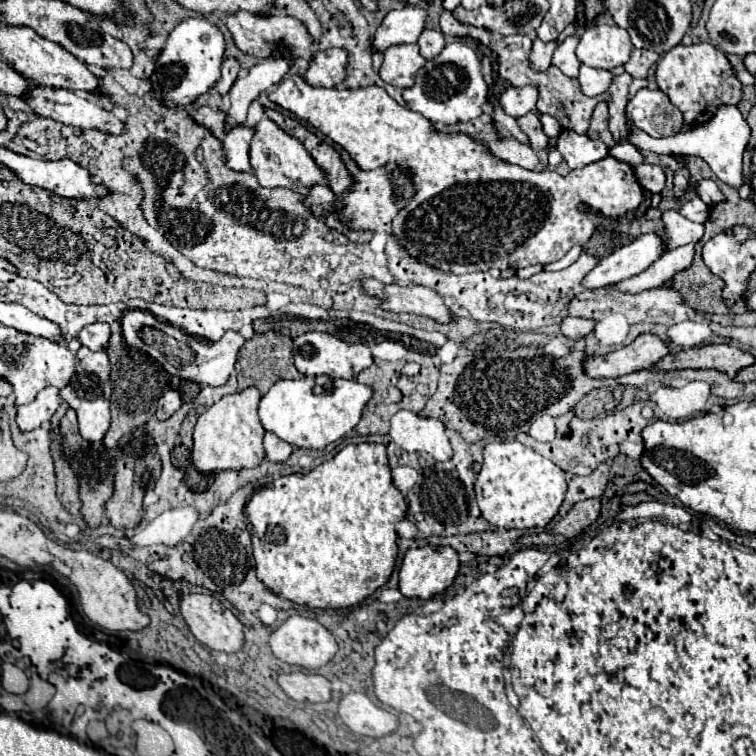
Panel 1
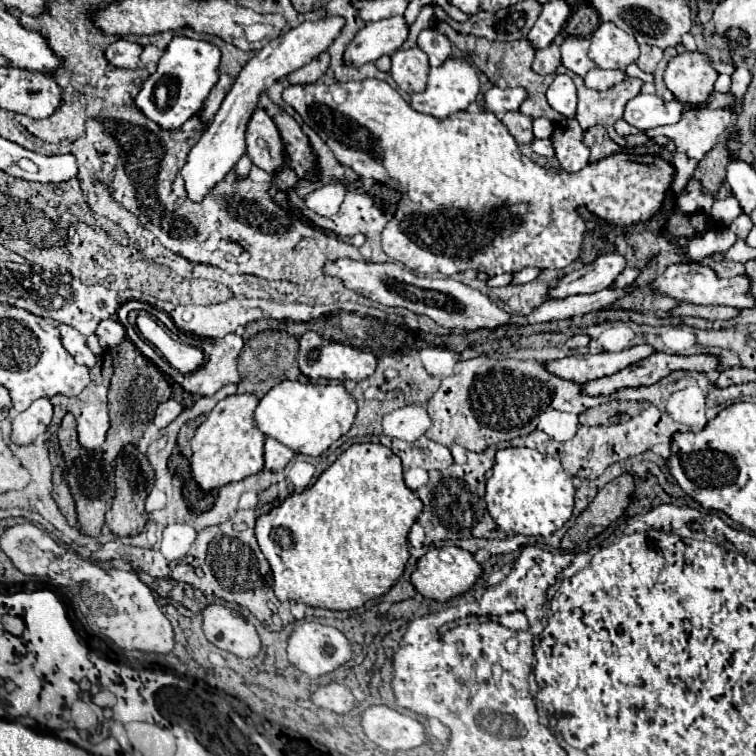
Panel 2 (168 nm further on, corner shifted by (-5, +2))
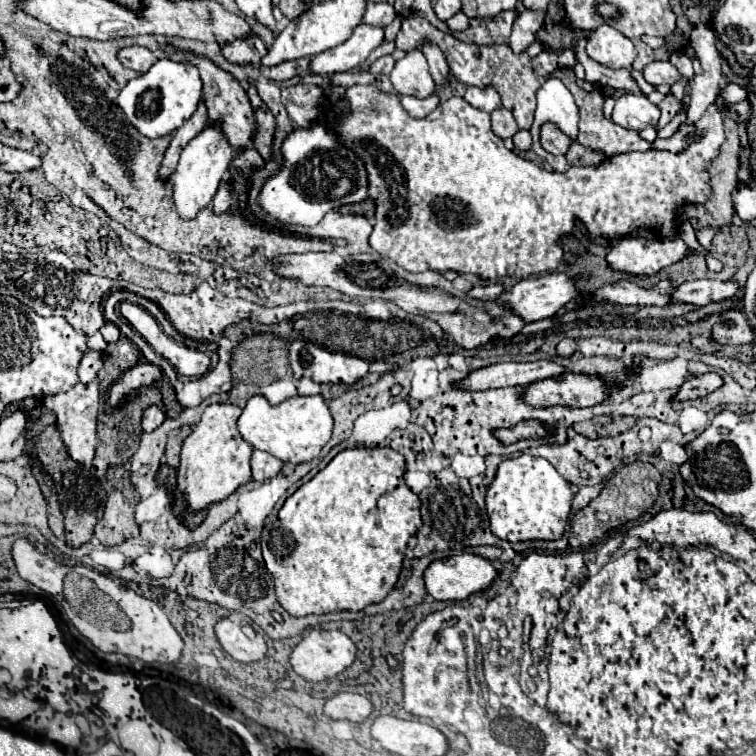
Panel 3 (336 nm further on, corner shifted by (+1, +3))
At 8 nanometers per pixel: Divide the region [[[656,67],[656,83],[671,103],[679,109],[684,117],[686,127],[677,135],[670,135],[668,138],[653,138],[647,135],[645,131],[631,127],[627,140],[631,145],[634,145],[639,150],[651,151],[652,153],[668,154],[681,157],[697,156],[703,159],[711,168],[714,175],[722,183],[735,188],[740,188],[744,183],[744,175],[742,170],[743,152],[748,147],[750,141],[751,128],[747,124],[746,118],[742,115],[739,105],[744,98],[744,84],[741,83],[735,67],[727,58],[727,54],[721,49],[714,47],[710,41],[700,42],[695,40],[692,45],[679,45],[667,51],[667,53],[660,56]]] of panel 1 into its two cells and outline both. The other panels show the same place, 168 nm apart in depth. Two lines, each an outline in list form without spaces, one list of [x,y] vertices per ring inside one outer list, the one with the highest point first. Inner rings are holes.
[[[695,40],[692,45],[679,43],[660,56],[656,63],[658,89],[681,111],[686,127],[698,127],[708,123],[721,107],[739,105],[744,98],[744,84],[737,77],[735,67],[727,54],[714,47],[710,41]]]
[[[736,106],[721,107],[708,123],[698,127],[685,127],[677,135],[670,135],[668,138],[653,138],[645,131],[631,127],[627,140],[639,150],[651,151],[652,153],[668,154],[681,157],[697,156],[703,159],[711,168],[714,175],[722,183],[735,188],[740,188],[744,183],[742,170],[743,152],[750,141],[751,128],[746,118]]]

